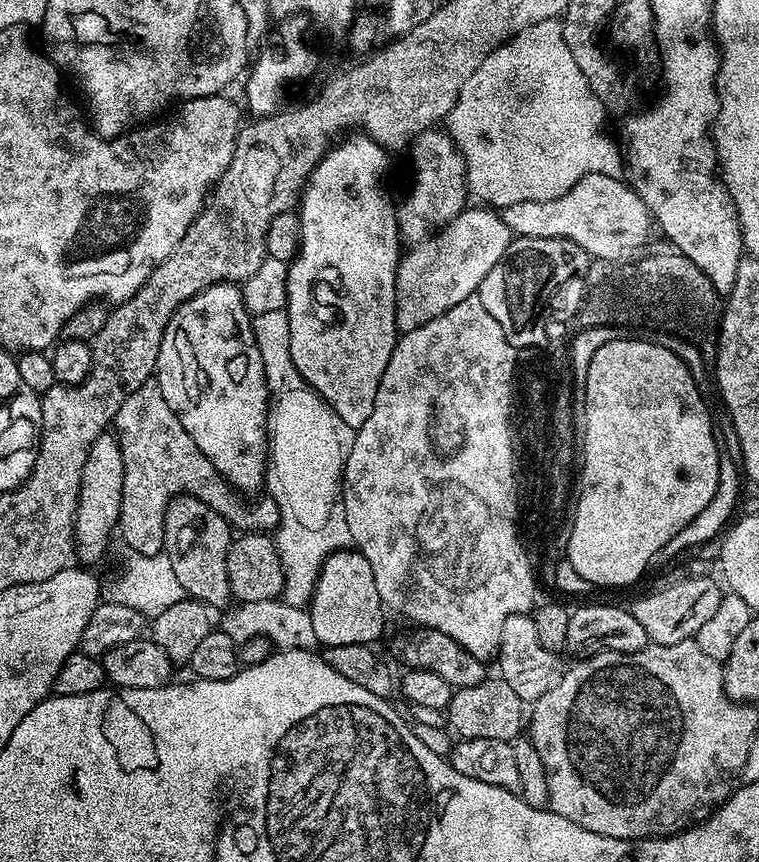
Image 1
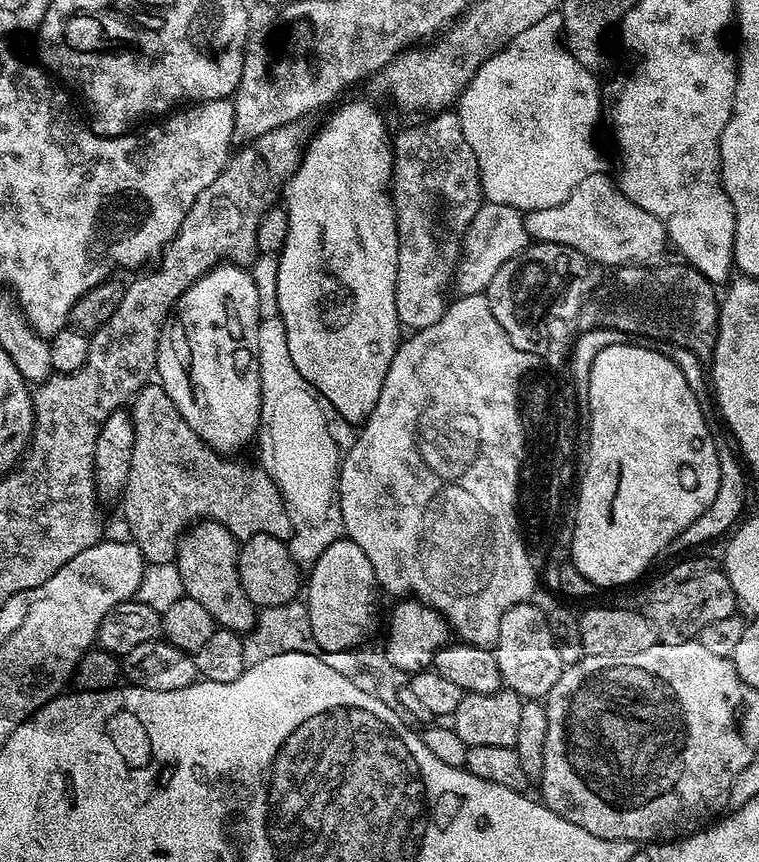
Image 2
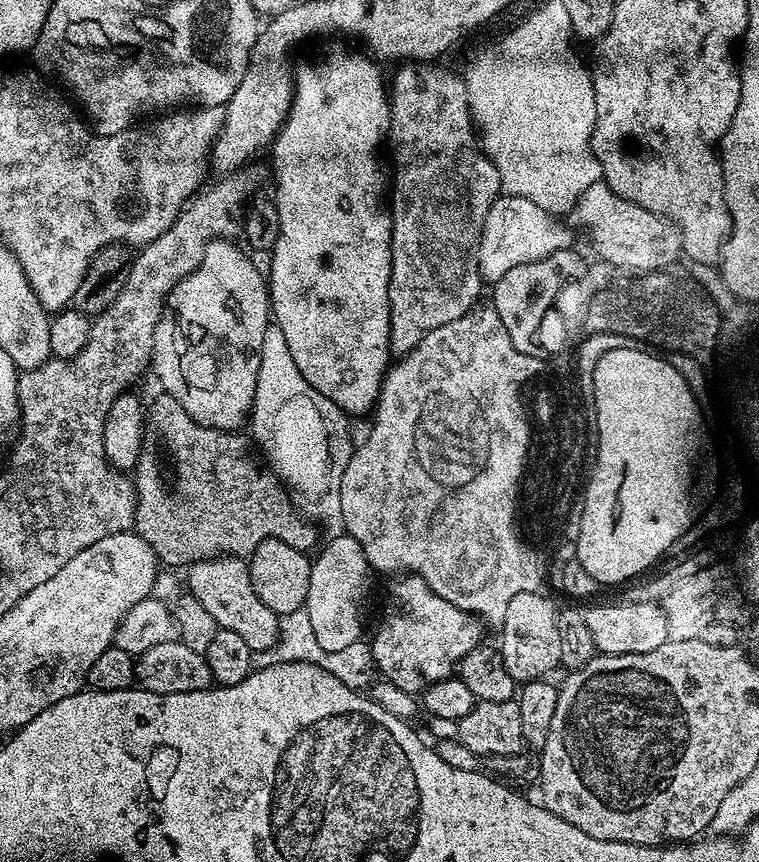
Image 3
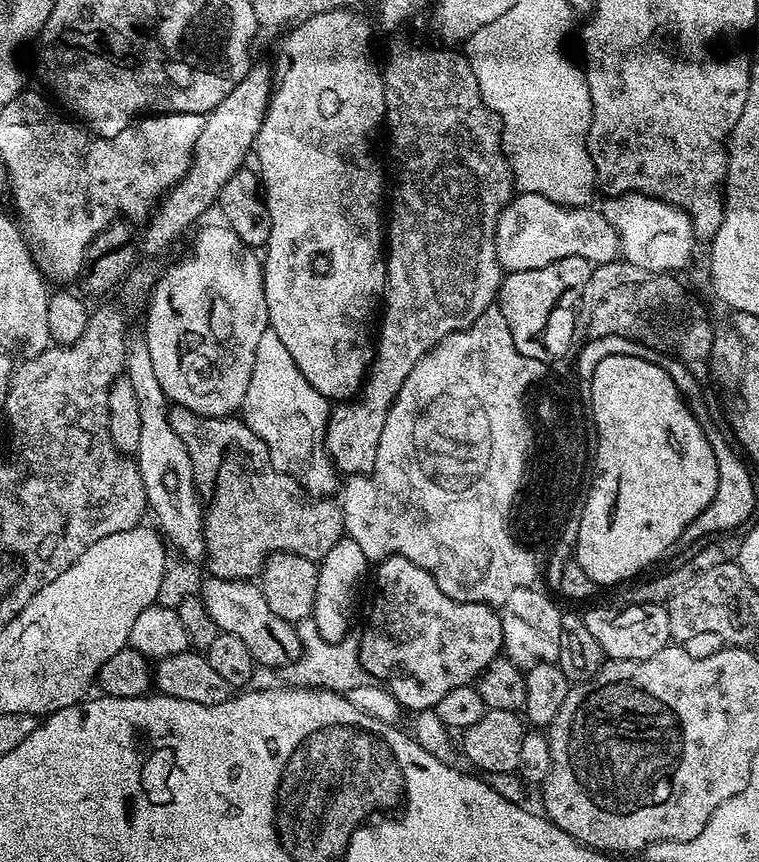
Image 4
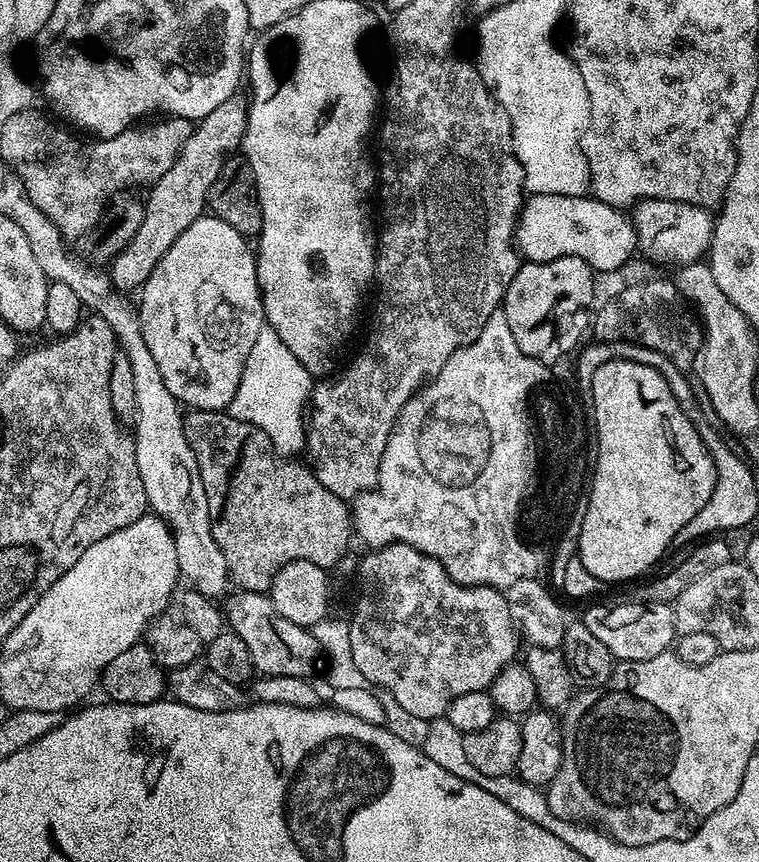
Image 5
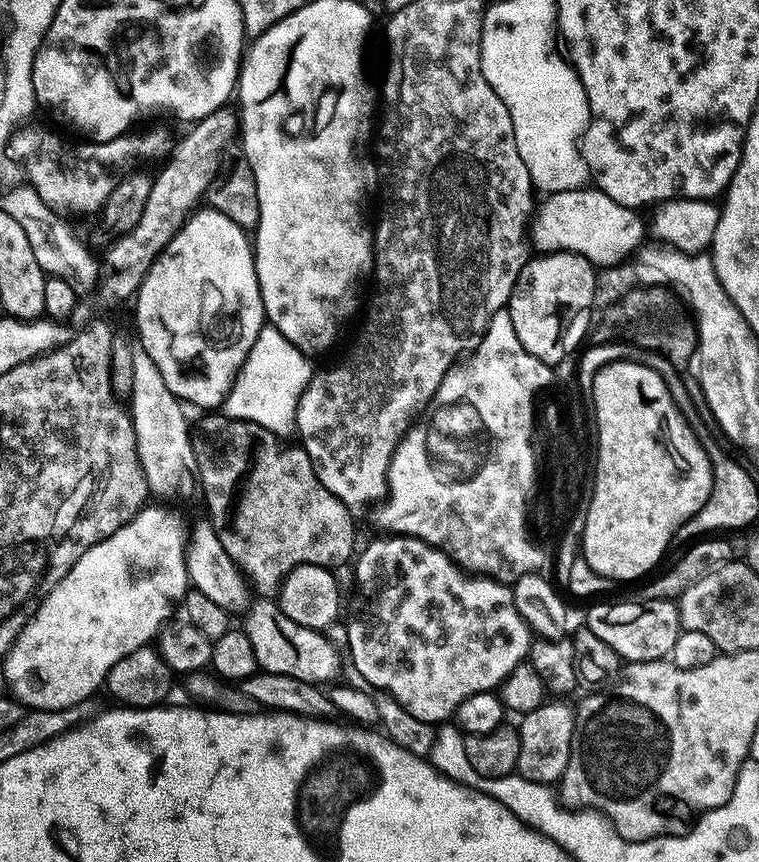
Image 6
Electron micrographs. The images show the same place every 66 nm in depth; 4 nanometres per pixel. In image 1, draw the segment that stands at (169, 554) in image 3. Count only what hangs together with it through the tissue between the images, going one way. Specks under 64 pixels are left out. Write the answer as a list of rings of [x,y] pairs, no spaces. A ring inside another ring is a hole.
[[[156,379],[147,380],[118,410],[114,421],[114,435],[118,438],[118,446],[122,450],[122,506],[120,507],[120,522],[118,525],[118,536],[124,539],[124,544],[129,548],[128,552],[138,556],[158,556],[164,551],[164,512],[168,509],[171,500],[178,496],[193,496],[206,506],[210,506],[229,525],[236,530],[247,530],[249,532],[271,533],[280,523],[278,506],[271,498],[263,498],[253,508],[248,508],[247,499],[241,498],[234,491],[232,485],[226,483],[223,476],[218,474],[214,462],[194,446],[194,438],[186,434],[186,426],[178,422],[174,410],[166,398],[162,398],[162,390]]]

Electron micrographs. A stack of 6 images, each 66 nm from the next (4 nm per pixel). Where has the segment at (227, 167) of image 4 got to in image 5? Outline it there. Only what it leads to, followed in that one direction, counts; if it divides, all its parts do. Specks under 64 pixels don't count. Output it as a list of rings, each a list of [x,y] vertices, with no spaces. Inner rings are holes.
[[[235,94],[222,102],[218,110],[210,110],[210,114],[193,127],[174,166],[170,166],[170,170],[166,170],[166,174],[147,189],[142,226],[138,226],[134,238],[130,238],[127,246],[110,262],[110,279],[116,291],[132,294],[132,291],[143,289],[162,254],[178,242],[178,234],[182,234],[182,230],[186,230],[186,226],[193,224],[199,216],[205,215],[214,178],[218,178],[225,159],[235,153],[232,152],[235,148],[237,151],[241,147],[244,139],[248,125],[248,100],[241,96]]]

